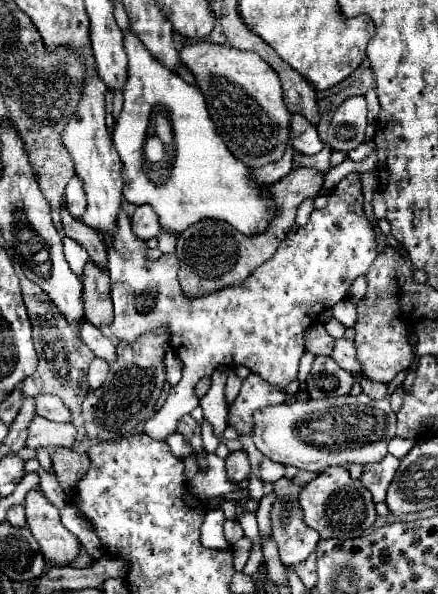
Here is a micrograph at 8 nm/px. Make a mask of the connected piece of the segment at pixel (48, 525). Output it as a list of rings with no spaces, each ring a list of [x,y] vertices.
[[[31,490],[25,498],[25,512],[27,512],[27,526],[33,532],[35,540],[39,542],[41,554],[47,558],[51,566],[69,566],[79,556],[79,540],[71,536],[71,532],[65,530],[65,526],[59,520],[59,510],[45,498],[41,490]]]

